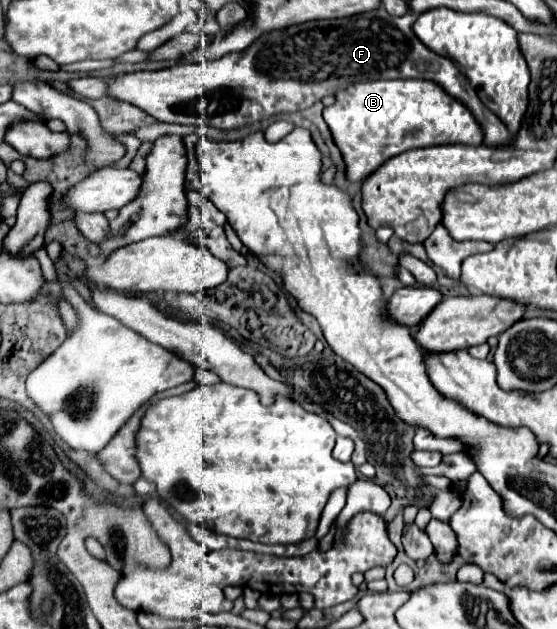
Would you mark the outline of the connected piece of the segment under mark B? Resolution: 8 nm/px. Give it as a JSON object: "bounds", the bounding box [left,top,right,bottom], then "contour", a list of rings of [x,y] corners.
{"bounds":[324,80,482,182],"contour":[[[374,80],[352,84],[336,92],[336,102],[324,108],[324,120],[334,144],[342,152],[350,182],[362,182],[382,162],[406,150],[442,144],[482,144],[482,130],[470,110],[428,80]]]}

